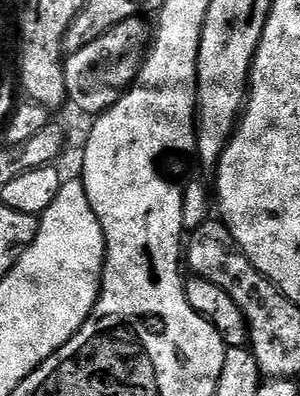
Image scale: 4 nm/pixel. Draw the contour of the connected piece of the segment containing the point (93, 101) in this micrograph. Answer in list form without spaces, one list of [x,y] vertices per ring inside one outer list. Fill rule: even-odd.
[[[131,17],[122,23],[105,28],[99,35],[83,42],[77,53],[69,52],[64,62],[64,74],[66,75],[66,91],[68,101],[76,104],[84,113],[99,115],[110,108],[113,103],[135,82],[140,74],[140,66],[144,64],[145,56],[150,44],[150,29],[143,25],[140,17]]]

